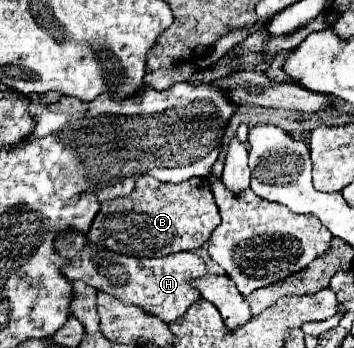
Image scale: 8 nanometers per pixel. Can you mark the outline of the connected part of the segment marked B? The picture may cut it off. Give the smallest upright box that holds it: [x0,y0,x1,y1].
[88,175,220,257]

